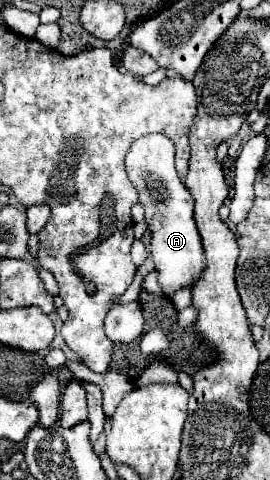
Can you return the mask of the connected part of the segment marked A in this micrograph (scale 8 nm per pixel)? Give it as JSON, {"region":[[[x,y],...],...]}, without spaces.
{"region":[[[145,135],[139,137],[131,149],[125,155],[125,171],[139,191],[139,203],[145,207],[145,223],[151,233],[151,257],[155,263],[155,271],[159,275],[159,285],[167,297],[171,297],[179,289],[191,289],[195,281],[201,279],[205,271],[205,255],[203,255],[203,245],[199,239],[199,231],[195,227],[193,219],[193,197],[189,195],[187,187],[181,183],[177,171],[175,171],[175,147],[171,139],[165,135]]]}

